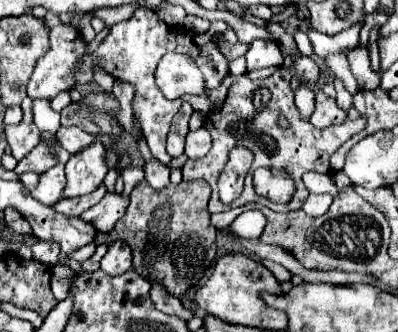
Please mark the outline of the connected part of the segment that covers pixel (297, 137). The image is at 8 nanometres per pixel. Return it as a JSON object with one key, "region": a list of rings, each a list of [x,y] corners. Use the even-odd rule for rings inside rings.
{"region":[[[283,66],[273,76],[261,78],[261,80],[251,80],[247,74],[233,76],[231,72],[227,72],[227,76],[221,80],[221,86],[211,92],[213,108],[209,112],[209,118],[205,120],[205,126],[213,138],[213,146],[207,156],[203,156],[199,160],[189,160],[189,164],[183,166],[185,182],[205,180],[213,188],[211,200],[209,200],[211,214],[229,210],[229,206],[225,206],[219,200],[215,188],[217,188],[217,176],[219,176],[223,164],[227,162],[227,152],[235,144],[243,144],[255,152],[255,166],[283,172],[295,182],[295,194],[291,196],[291,200],[287,204],[277,204],[265,196],[259,196],[255,192],[255,188],[249,190],[249,202],[255,202],[255,198],[257,198],[259,204],[269,206],[275,212],[291,212],[291,210],[299,210],[307,200],[307,188],[303,186],[303,180],[301,180],[303,172],[309,172],[309,170],[329,172],[329,156],[345,140],[349,140],[349,136],[363,130],[363,126],[365,126],[363,118],[359,118],[355,122],[345,120],[343,124],[335,124],[333,128],[325,128],[325,130],[319,130],[313,124],[299,120],[299,110],[293,104],[293,90],[291,90],[289,82],[291,82],[291,72],[289,72],[289,68],[283,68]],[[279,118],[285,118],[289,122],[289,128],[281,128],[277,122]]]}

